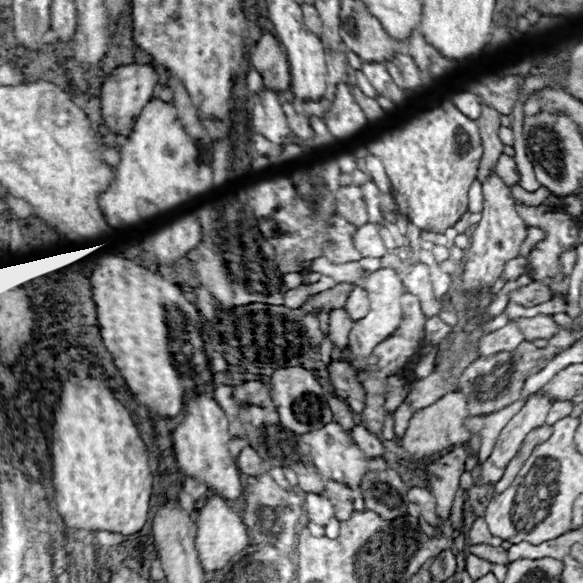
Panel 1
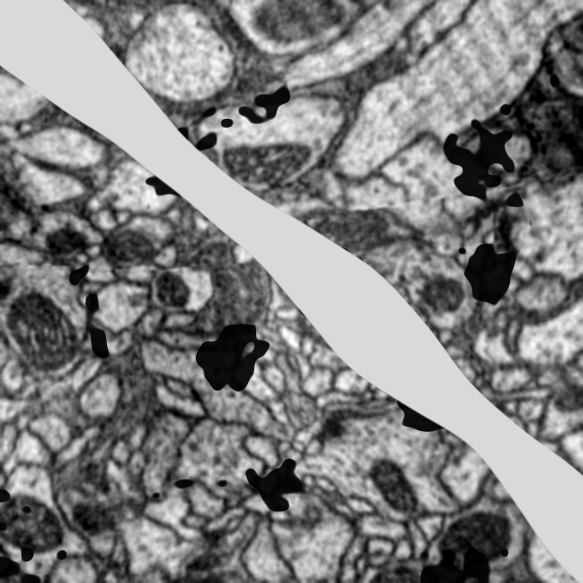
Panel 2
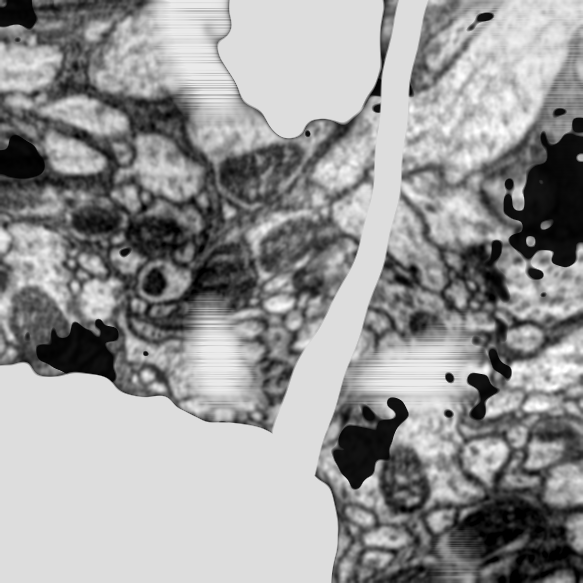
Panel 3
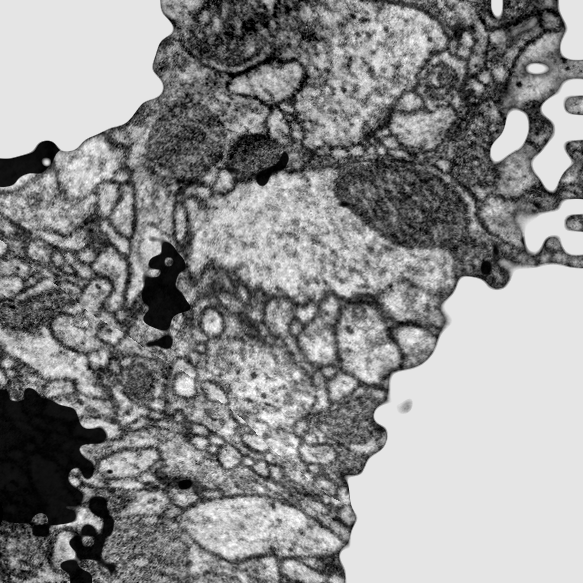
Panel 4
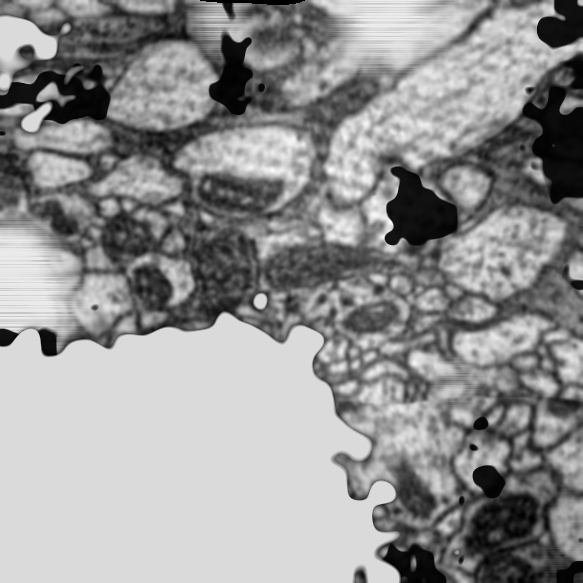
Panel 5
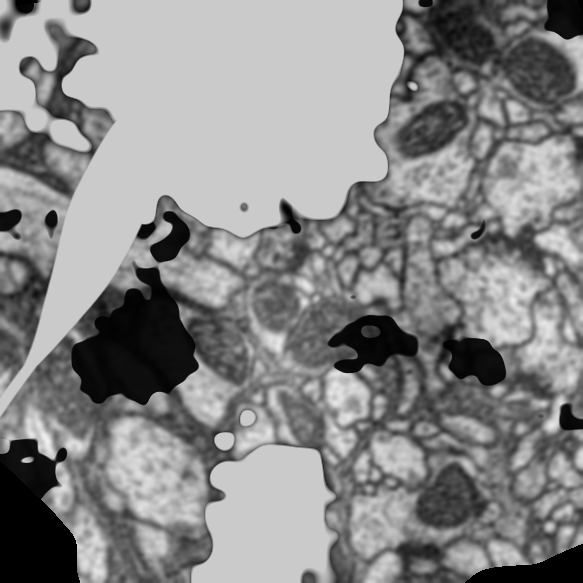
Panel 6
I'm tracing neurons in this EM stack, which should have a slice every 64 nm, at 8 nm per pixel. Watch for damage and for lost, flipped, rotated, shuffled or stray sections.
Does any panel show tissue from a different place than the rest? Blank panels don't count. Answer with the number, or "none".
4

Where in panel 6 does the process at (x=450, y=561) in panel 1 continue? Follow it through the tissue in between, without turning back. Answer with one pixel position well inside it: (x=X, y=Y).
(x=490, y=514)

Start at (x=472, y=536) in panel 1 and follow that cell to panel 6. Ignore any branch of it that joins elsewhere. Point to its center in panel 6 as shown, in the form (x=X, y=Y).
(x=560, y=468)

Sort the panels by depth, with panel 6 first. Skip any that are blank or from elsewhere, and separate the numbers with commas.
6, 3, 2, 5, 1

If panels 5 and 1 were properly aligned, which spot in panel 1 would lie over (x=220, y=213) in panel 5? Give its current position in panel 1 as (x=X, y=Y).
(x=207, y=346)

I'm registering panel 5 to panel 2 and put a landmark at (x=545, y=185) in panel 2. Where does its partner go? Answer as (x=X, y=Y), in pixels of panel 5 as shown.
(x=464, y=224)

